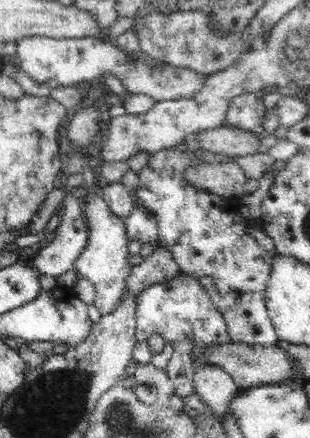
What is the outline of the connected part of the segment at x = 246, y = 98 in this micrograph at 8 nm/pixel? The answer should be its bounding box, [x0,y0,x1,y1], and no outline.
[223,89,268,138]

